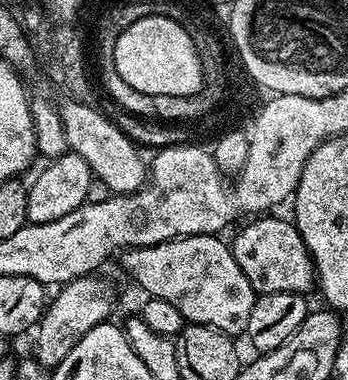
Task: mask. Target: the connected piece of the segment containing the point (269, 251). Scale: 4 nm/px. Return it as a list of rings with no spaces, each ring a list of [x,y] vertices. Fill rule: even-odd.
[[[257,216],[249,222],[234,238],[231,249],[243,276],[251,280],[251,288],[258,294],[271,292],[295,292],[308,295],[315,286],[315,267],[309,255],[303,236],[299,236],[296,225],[288,217]]]

